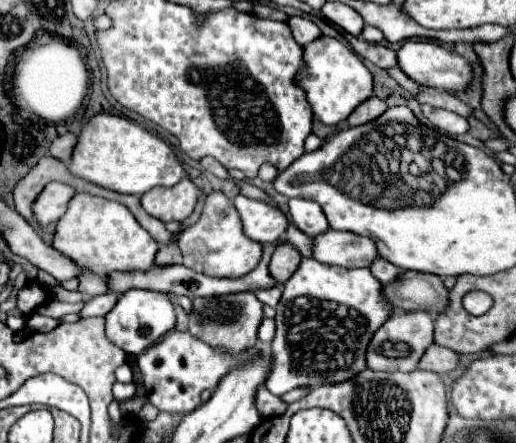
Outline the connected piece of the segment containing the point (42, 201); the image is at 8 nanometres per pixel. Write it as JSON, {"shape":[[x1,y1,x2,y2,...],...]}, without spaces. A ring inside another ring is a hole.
{"shape":[[57,181,49,183,33,205,33,213,35,213,37,223,41,227,45,227,49,223,59,221,63,217,63,213,67,211,67,205,75,193,77,191,71,185,57,183]]}

